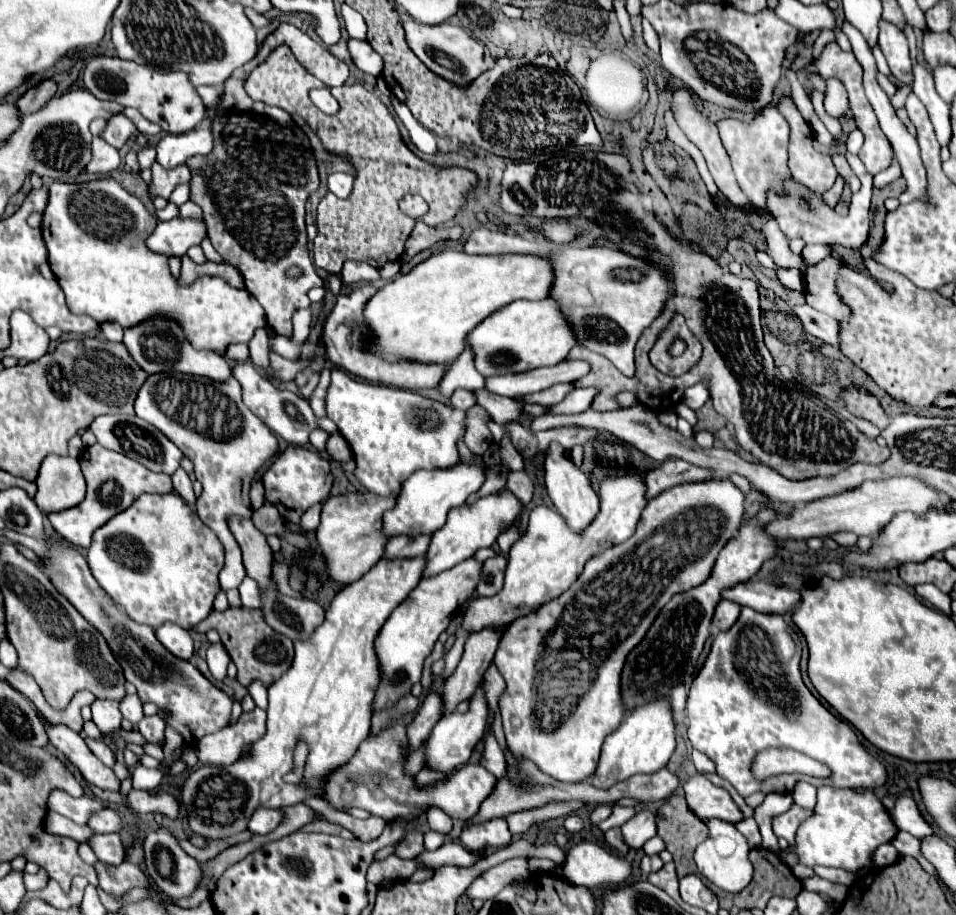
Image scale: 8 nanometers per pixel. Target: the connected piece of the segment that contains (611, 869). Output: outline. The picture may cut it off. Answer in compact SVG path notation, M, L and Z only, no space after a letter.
M579 842L567 852L563 876L579 886L621 886L629 880L631 860L615 856L605 848Z

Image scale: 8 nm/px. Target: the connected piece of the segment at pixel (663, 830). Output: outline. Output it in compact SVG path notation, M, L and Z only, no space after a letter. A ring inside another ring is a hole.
M671 794L655 814L657 836L673 854L677 876L697 874L693 852L707 838L707 826L687 806L685 796Z

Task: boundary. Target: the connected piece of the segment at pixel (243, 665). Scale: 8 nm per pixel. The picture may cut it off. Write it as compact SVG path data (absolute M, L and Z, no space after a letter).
M245 606L239 608L227 608L225 612L213 610L205 622L195 626L197 632L207 632L209 628L215 628L221 636L221 642L225 650L229 652L231 660L237 666L237 680L243 686L249 686L253 680L261 680L265 686L271 686L277 678L281 678L293 662L293 642L285 636L275 632L271 626L267 626L261 610L251 610Z

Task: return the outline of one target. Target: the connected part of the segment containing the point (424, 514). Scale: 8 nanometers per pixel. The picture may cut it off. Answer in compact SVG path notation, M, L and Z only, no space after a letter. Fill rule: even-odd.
M461 460L455 466L443 468L443 470L437 468L437 470L417 470L417 472L413 472L403 482L403 490L397 498L395 508L385 512L383 532L387 536L433 534L435 530L439 530L445 524L447 514L453 506L465 504L469 494L475 494L483 486L483 478L485 478L483 466L479 462L473 462L473 460L471 462Z

